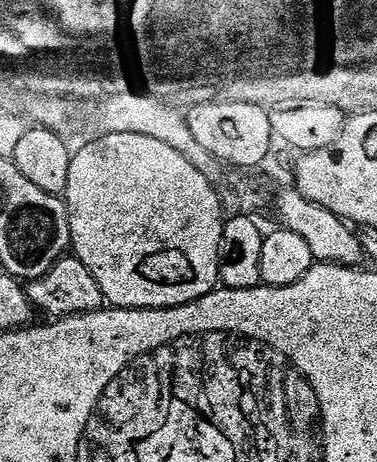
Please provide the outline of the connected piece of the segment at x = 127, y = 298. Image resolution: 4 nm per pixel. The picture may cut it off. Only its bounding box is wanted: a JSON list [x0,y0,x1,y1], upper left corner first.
[63,132,225,308]

